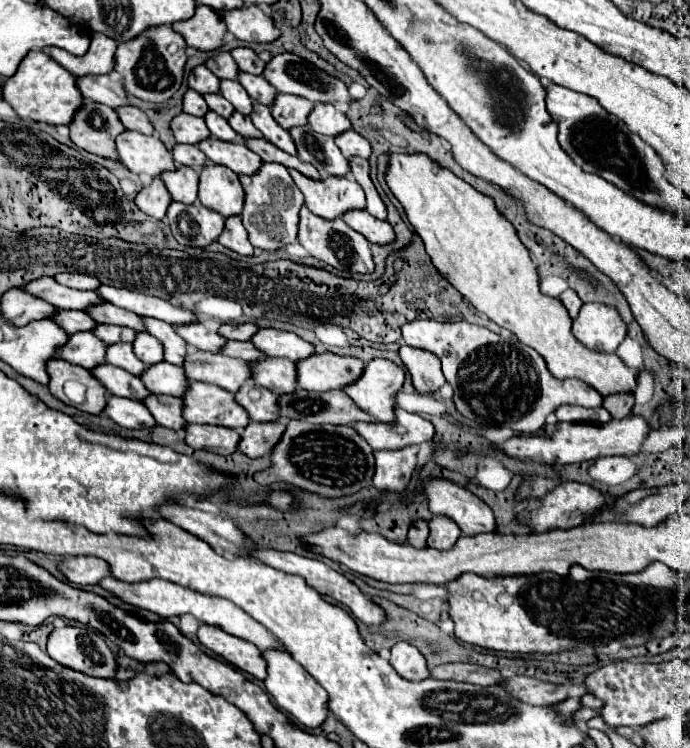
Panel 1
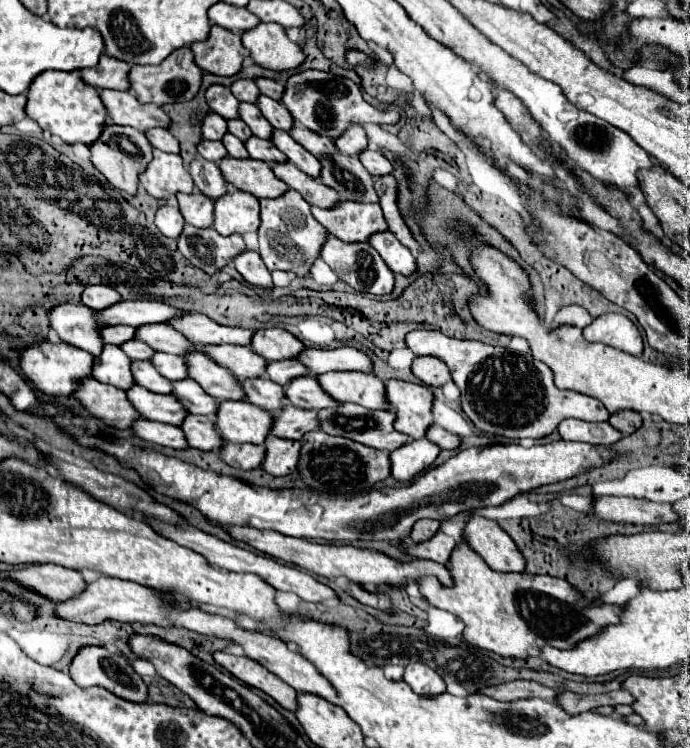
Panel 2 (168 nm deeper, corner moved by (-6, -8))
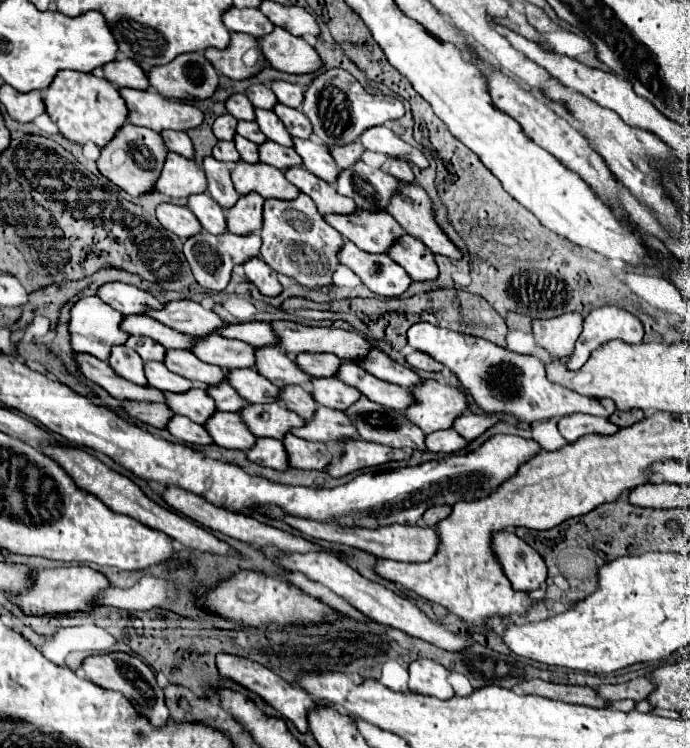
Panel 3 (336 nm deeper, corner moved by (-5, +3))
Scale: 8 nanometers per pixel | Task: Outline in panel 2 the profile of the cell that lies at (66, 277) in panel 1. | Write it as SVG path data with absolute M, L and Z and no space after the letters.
M89 285L89 287L85 287L81 301L83 301L83 305L87 305L91 309L101 311L101 309L107 309L107 307L119 303L121 295L107 285Z

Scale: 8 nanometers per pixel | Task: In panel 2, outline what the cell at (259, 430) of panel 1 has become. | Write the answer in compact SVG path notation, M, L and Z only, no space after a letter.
M269 435L269 439L265 441L265 447L267 447L267 457L265 457L263 469L267 473L281 477L297 469L301 441L287 441L287 439Z

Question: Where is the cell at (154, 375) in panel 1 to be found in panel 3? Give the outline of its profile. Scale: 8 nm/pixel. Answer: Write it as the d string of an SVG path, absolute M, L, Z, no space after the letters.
M226 382L226 384L218 384L218 388L208 388L204 386L204 390L208 392L208 396L212 396L212 400L216 400L216 408L218 410L226 410L226 412L238 412L240 408L244 408L248 402L242 400L234 388Z

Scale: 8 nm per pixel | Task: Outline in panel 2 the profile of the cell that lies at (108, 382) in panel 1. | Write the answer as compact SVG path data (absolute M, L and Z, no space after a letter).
M131 387L127 391L129 401L139 409L141 417L149 421L169 423L169 425L181 425L187 417L187 409L179 403L175 395L157 395L151 391L145 391L145 387Z

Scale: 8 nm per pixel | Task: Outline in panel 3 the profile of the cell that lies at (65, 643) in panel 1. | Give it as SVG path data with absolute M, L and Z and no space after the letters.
M108 652L108 654L98 654L98 656L88 656L82 662L82 670L84 670L88 680L100 684L102 688L118 690L130 702L138 702L138 704L134 704L138 708L138 712L144 714L156 728L164 726L166 720L170 718L168 708L164 704L164 694L162 694L160 686L156 684L154 672L138 656L132 656L132 654L126 654L126 652Z

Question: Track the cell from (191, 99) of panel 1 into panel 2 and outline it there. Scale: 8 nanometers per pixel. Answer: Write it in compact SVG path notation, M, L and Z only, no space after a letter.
M217 113L209 115L209 119L205 119L203 123L203 135L209 141L221 141L227 133L227 121L221 119Z

